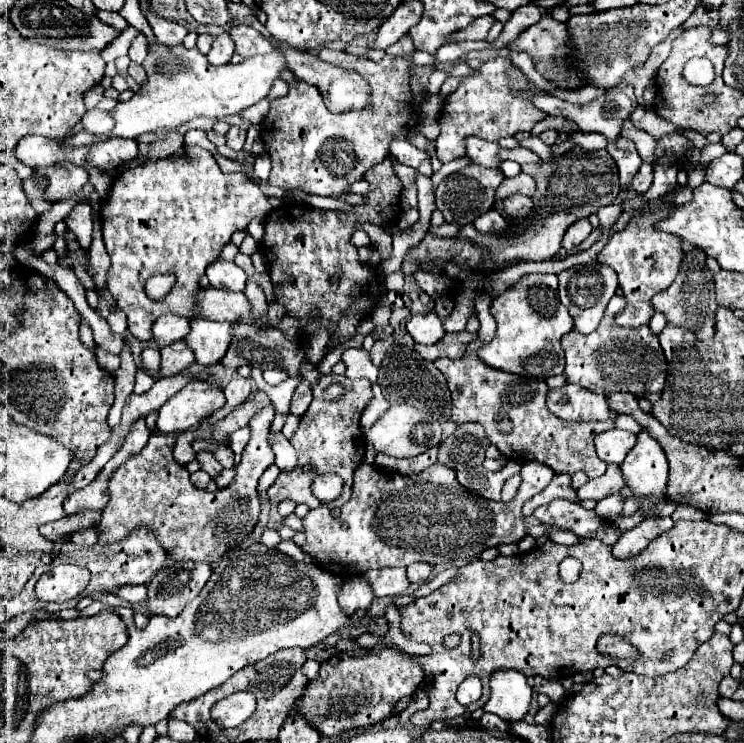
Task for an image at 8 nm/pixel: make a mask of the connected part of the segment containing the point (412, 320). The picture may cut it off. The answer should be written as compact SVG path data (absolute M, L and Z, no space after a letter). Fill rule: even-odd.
M432 312L410 316L406 322L406 328L408 328L408 334L414 338L414 342L420 342L420 344L434 344L446 334L440 318Z

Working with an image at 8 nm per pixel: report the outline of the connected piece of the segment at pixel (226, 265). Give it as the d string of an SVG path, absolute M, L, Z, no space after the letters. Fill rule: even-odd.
M222 258L210 262L210 266L206 268L206 276L212 286L232 290L232 292L242 292L246 284L246 272L238 268L234 262Z

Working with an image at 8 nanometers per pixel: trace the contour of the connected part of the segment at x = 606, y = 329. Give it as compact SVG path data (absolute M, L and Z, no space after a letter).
M614 296L608 302L600 326L592 334L578 334L576 330L562 336L562 348L566 352L564 376L566 384L578 384L602 396L614 392L630 392L638 398L660 392L666 382L666 358L660 348L658 336L648 326L618 328L614 316L624 308L624 296Z

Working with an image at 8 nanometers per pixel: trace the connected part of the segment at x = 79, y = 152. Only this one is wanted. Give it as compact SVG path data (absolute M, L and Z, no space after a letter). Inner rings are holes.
M26 136L18 142L12 154L16 156L16 160L20 160L30 168L42 168L62 160L70 160L76 166L86 166L86 160L84 160L86 152L88 152L86 146L74 150L74 148L64 148L62 142L52 142L50 138Z

